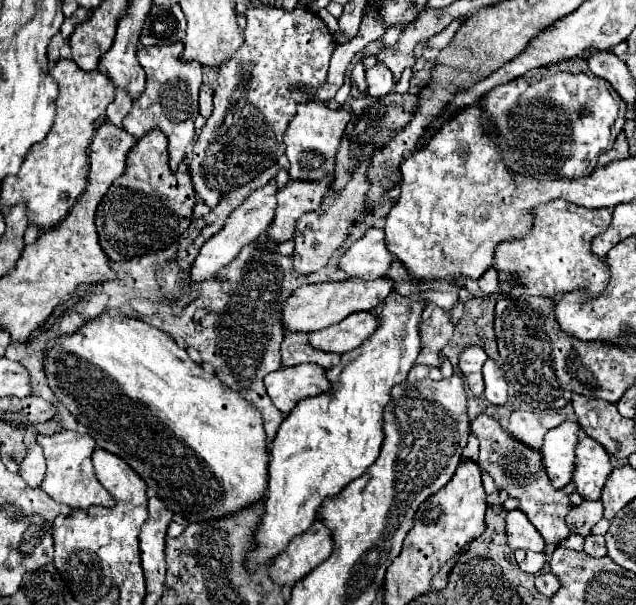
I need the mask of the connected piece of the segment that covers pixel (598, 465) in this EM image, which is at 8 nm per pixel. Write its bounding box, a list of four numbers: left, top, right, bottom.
[573,437,611,501]

